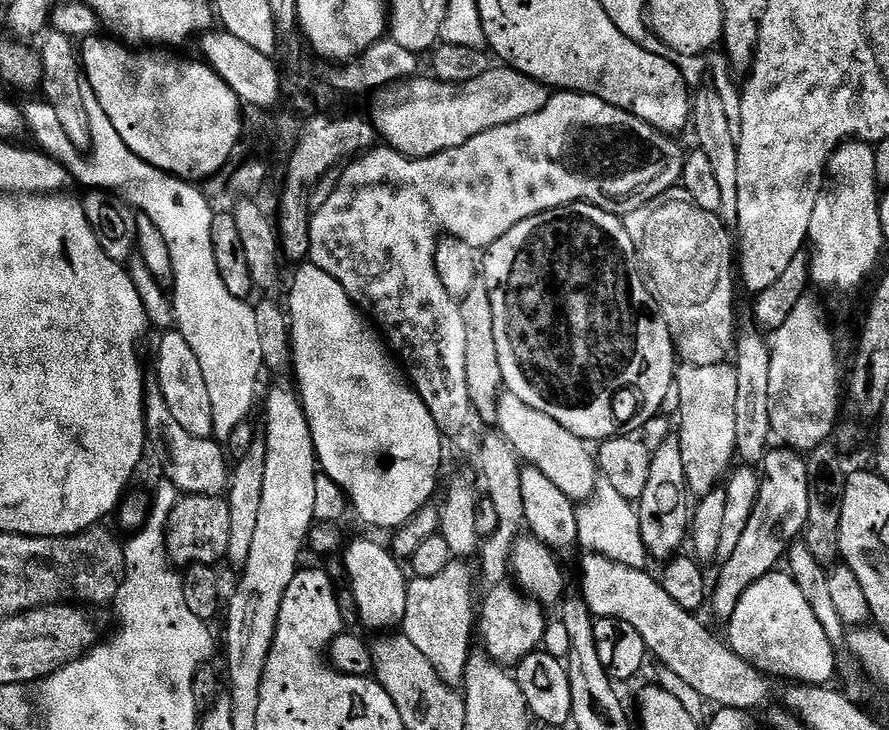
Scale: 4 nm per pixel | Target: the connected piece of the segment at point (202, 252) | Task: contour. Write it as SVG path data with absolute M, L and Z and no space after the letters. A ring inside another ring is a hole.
M81 79L80 85L82 86L82 99L86 106L86 118L90 118L90 134L92 135L90 151L87 153L89 154L88 160L80 157L83 155L78 154L75 146L66 143L58 117L43 99L32 100L25 108L22 108L22 119L27 135L30 134L36 139L35 147L39 151L46 153L53 160L60 161L65 166L70 165L71 175L75 179L77 176L85 184L83 186L85 189L95 189L97 187L96 176L100 176L99 187L101 189L115 192L136 212L145 212L150 222L154 222L154 226L162 230L162 238L166 238L166 250L170 250L170 262L174 262L174 274L170 285L172 308L175 312L174 324L182 334L182 338L190 342L190 350L194 350L198 358L198 366L202 366L202 378L206 378L206 391L210 393L213 435L219 441L227 441L235 426L252 416L250 414L252 403L256 400L256 383L260 380L264 359L262 358L262 342L258 338L255 307L248 300L234 298L234 294L230 294L230 290L222 286L222 274L218 274L218 262L214 262L214 246L212 245L214 207L212 208L211 202L196 189L199 187L195 183L179 180L177 176L158 170L142 158L138 158L138 154L134 154L130 146L126 146L126 142L118 138L118 130L114 130L110 118L106 118L106 110L102 110L98 98L94 95L94 86L90 86L90 82L86 79Z

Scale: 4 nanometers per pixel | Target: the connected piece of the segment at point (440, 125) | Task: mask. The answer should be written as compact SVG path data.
M507 66L489 67L486 74L461 84L448 84L425 76L420 74L415 78L397 80L395 84L385 84L371 97L370 119L377 137L403 156L433 156L454 146L462 146L486 130L537 113L544 108L550 95L545 85Z

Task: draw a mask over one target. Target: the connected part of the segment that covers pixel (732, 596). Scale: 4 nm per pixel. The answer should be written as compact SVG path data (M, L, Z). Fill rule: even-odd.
M783 446L769 447L758 465L758 475L760 489L749 514L749 520L746 522L745 528L735 537L736 545L733 546L728 561L721 566L720 577L716 580L716 589L712 592L712 612L720 619L720 622L726 622L732 617L734 606L737 605L738 598L742 596L745 589L758 578L767 576L779 565L776 564L779 560L781 563L785 559L786 553L780 549L780 544L791 541L792 535L795 532L797 535L798 530L803 529L806 522L806 509L809 506L808 461L801 453Z

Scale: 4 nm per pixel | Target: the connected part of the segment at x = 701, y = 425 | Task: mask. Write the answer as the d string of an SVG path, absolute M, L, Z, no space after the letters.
M681 363L674 377L674 392L680 395L680 441L687 487L705 494L729 475L736 456L734 438L734 390L736 370L731 363L694 366Z

